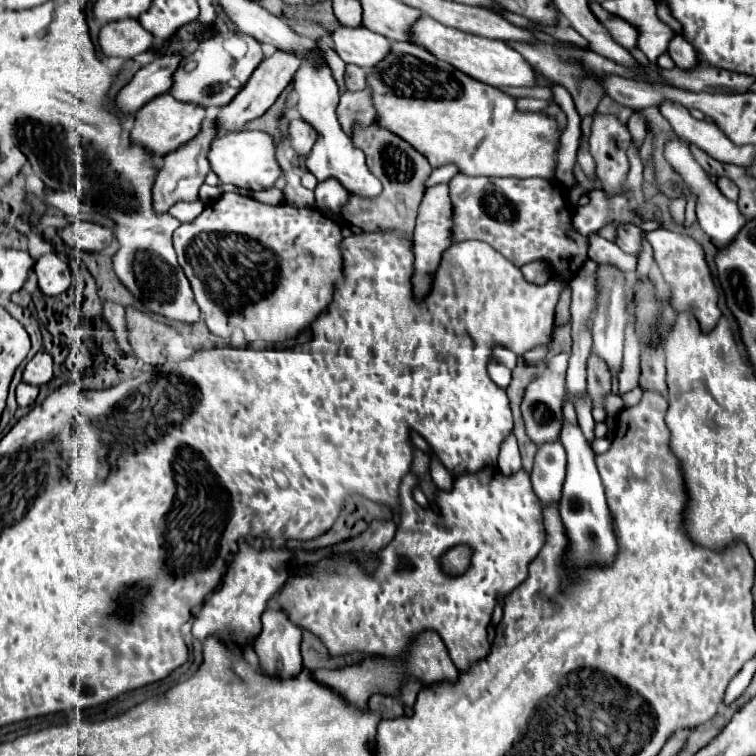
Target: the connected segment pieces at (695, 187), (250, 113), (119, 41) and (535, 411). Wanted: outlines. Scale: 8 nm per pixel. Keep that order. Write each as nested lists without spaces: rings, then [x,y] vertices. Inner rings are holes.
[[[682,139],[670,141],[670,143],[666,145],[664,155],[666,155],[668,163],[674,167],[674,171],[682,175],[682,179],[684,179],[684,183],[690,187],[690,191],[698,195],[698,201],[696,201],[696,215],[698,215],[698,223],[700,223],[702,231],[704,231],[706,235],[710,235],[716,243],[720,243],[722,247],[726,247],[726,243],[730,243],[732,239],[736,239],[736,235],[740,233],[740,227],[744,227],[744,223],[746,223],[746,219],[744,219],[744,215],[740,213],[738,205],[736,205],[734,201],[726,199],[726,197],[718,191],[718,187],[710,181],[708,173],[694,161],[694,157],[692,157],[692,153],[690,153],[686,141],[682,141]]]
[[[274,51],[270,57],[266,57],[260,67],[256,67],[256,71],[252,73],[252,79],[248,79],[248,83],[242,87],[242,91],[232,99],[230,105],[222,107],[216,115],[216,123],[228,131],[236,131],[240,129],[244,123],[264,115],[264,111],[278,99],[278,95],[290,85],[294,73],[298,71],[298,67],[302,65],[302,61],[298,59],[298,55],[288,55],[288,51]]]
[[[118,19],[100,29],[98,43],[108,57],[134,59],[138,53],[144,53],[154,45],[154,37],[140,27],[138,19]]]
[[[560,353],[560,355],[554,355],[552,359],[548,359],[546,369],[526,389],[520,409],[522,409],[522,417],[526,421],[526,433],[536,445],[544,445],[544,443],[560,439],[560,427],[564,425],[562,407],[568,401],[568,393],[566,393],[568,355],[570,353]]]

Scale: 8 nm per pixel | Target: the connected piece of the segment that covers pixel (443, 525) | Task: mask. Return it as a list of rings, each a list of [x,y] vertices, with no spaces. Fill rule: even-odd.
[[[484,467],[478,473],[460,475],[454,479],[452,491],[438,493],[438,509],[440,513],[422,509],[408,495],[408,503],[402,503],[402,519],[396,537],[384,551],[380,551],[380,565],[372,575],[352,559],[342,565],[322,563],[312,575],[298,573],[290,577],[280,595],[272,601],[272,607],[278,607],[292,623],[320,637],[330,655],[366,651],[388,659],[406,659],[410,645],[422,631],[436,631],[456,669],[466,673],[472,663],[488,655],[488,623],[492,611],[500,597],[506,597],[528,577],[528,565],[544,547],[546,531],[540,519],[540,501],[534,495],[530,475],[524,469],[514,475],[504,475],[496,467]],[[454,545],[468,545],[472,549],[470,569],[456,577],[446,575],[440,565],[440,557]]]

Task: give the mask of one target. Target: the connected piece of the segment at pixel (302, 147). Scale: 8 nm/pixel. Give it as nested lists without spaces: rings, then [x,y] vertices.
[[[294,119],[290,121],[288,133],[290,133],[290,143],[296,155],[308,155],[312,145],[316,143],[316,131],[302,119]]]

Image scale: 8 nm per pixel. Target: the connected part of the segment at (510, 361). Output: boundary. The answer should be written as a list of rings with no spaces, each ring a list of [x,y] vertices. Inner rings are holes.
[[[494,347],[494,359],[498,361],[498,363],[502,363],[502,365],[506,365],[508,369],[514,369],[516,367],[516,361],[518,361],[518,357],[512,353],[512,351],[508,351],[508,349],[504,349],[504,347]]]

